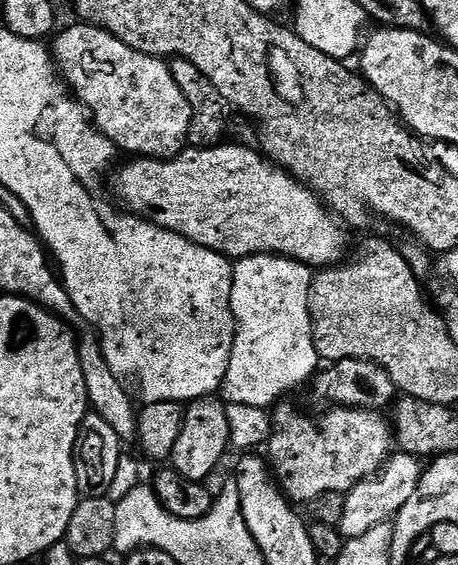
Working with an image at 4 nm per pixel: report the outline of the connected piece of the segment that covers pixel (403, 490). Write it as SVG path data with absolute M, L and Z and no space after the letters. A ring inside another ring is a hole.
M401 452L389 456L374 476L367 477L362 483L355 485L344 497L344 510L338 526L341 538L351 539L366 535L370 527L378 527L378 523L383 521L392 521L396 512L409 501L410 495L414 495L421 472L421 458Z

